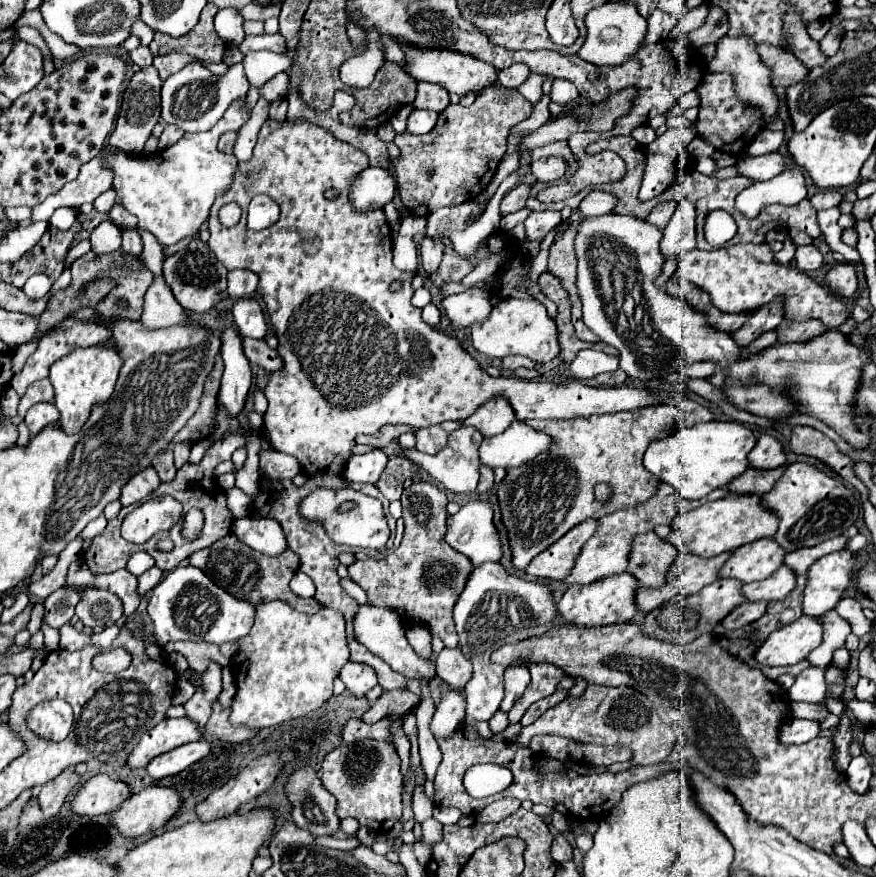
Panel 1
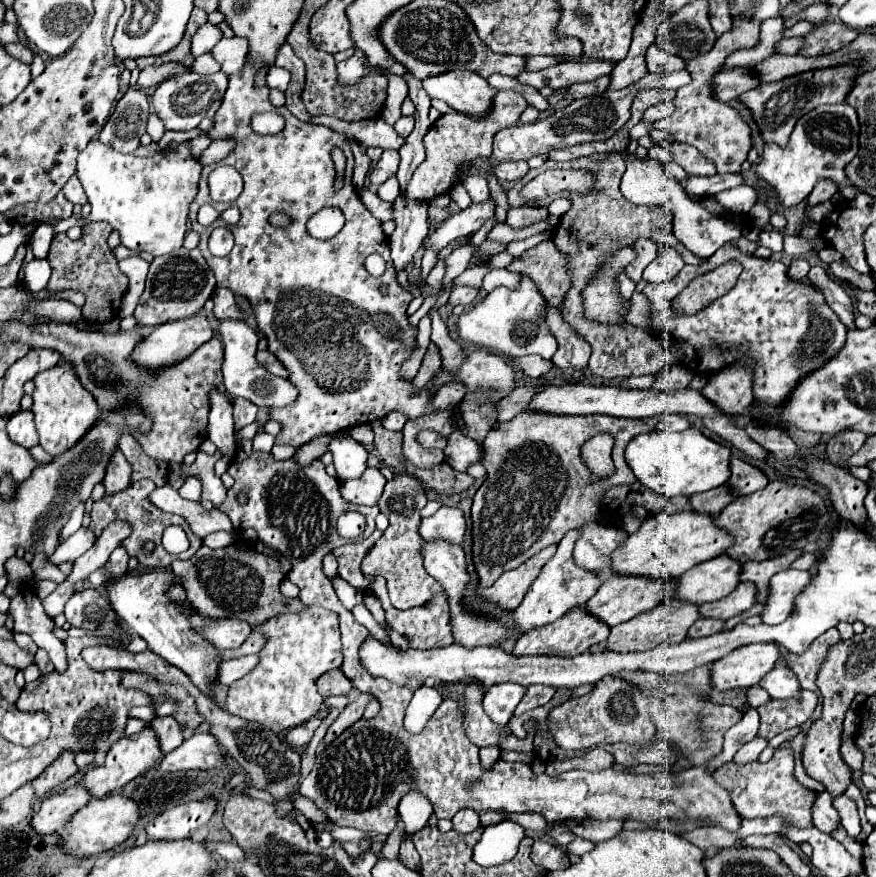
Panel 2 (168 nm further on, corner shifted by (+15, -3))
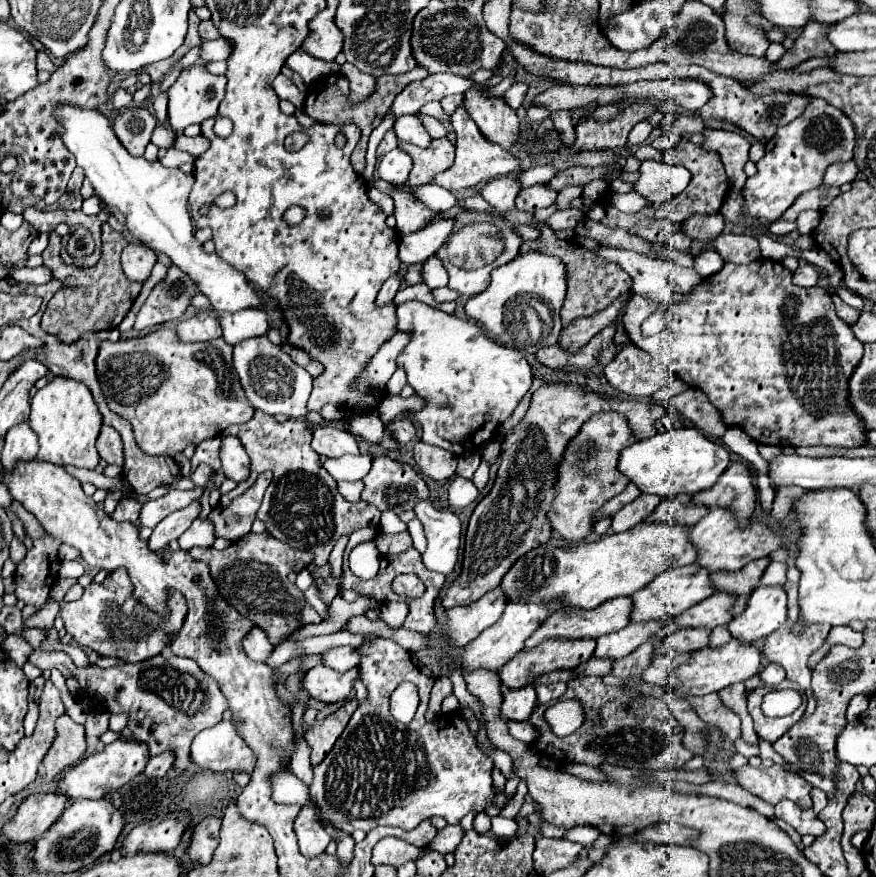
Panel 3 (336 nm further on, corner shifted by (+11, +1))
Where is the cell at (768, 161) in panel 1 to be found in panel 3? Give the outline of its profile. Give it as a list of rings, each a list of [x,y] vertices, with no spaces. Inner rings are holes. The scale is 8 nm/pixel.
[[[644,161],[634,191],[648,201],[648,207],[664,207],[688,187],[690,179],[688,169],[684,167],[672,169],[672,165],[666,165],[664,161]]]

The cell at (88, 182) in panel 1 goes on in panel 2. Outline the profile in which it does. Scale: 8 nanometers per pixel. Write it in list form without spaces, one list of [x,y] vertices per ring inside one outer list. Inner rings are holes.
[[[72,175],[72,177],[66,181],[66,185],[62,187],[62,191],[64,191],[64,195],[66,195],[66,199],[68,199],[70,203],[78,203],[78,205],[88,203],[86,193],[84,193],[84,189],[82,189],[82,185],[80,185],[80,181],[78,181],[76,175]]]

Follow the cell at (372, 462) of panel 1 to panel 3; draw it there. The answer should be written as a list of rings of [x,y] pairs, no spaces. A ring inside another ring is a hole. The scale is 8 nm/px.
[[[336,425],[316,427],[312,437],[312,449],[324,457],[342,457],[346,453],[358,455],[358,443],[354,435]]]

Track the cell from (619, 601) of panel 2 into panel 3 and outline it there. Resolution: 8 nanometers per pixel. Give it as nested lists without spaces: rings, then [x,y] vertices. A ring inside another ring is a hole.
[[[618,597],[612,601],[606,601],[606,605],[600,605],[592,611],[578,611],[572,609],[568,613],[552,613],[550,617],[546,617],[546,621],[526,639],[524,649],[532,649],[536,645],[540,645],[546,639],[598,639],[606,633],[614,633],[620,631],[628,625],[628,609],[632,609],[632,601],[628,601],[628,597]]]

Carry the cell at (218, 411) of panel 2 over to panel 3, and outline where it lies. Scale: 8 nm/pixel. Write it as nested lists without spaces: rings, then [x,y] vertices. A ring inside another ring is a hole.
[[[222,437],[222,447],[220,447],[220,461],[222,461],[222,473],[236,481],[242,483],[250,475],[250,457],[246,455],[244,447],[236,437]]]

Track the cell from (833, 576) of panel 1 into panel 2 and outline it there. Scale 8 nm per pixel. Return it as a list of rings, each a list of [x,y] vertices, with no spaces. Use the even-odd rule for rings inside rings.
[[[786,569],[776,573],[770,581],[770,597],[762,611],[762,621],[766,625],[778,625],[786,621],[788,615],[794,611],[796,597],[804,591],[810,579],[812,579],[810,571]]]

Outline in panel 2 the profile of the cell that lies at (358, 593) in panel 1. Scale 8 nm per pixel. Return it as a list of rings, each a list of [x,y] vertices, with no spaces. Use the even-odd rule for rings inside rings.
[[[363,602],[355,606],[351,613],[353,614],[354,619],[361,625],[365,626],[368,629],[369,634],[376,637],[378,641],[382,641],[382,643],[386,643],[387,645],[394,645],[390,641],[386,631],[384,631],[384,629],[382,629],[381,626],[375,621],[372,614],[364,606]]]

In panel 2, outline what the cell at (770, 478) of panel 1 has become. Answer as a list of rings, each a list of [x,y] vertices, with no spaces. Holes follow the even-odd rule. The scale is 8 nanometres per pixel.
[[[720,485],[712,491],[692,495],[690,501],[692,501],[694,511],[700,511],[700,513],[706,513],[706,515],[718,515],[736,497],[738,495],[728,485]]]

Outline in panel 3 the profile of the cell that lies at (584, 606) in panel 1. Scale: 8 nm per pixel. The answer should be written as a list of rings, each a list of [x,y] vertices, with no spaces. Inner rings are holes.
[[[544,641],[544,645],[536,649],[524,649],[500,669],[502,685],[506,689],[522,689],[522,687],[532,685],[544,673],[552,673],[560,669],[574,669],[592,657],[594,645],[596,645],[594,641]]]

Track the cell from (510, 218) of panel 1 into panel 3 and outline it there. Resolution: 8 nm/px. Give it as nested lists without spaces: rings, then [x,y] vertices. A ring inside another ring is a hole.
[[[436,255],[424,263],[422,277],[424,277],[428,289],[438,289],[438,287],[448,285],[448,273]]]

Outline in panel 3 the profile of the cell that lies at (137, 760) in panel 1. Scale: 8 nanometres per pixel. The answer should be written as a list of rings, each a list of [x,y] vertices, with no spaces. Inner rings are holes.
[[[116,739],[114,743],[106,745],[102,751],[96,751],[82,759],[78,765],[72,765],[64,777],[58,781],[58,793],[66,795],[68,799],[102,799],[106,793],[120,789],[130,779],[144,771],[148,761],[148,747],[140,745],[136,739]]]

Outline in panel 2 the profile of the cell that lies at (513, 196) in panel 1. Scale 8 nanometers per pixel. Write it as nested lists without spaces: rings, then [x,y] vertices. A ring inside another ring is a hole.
[[[488,199],[488,201],[482,201],[482,203],[472,203],[468,209],[460,211],[460,213],[452,213],[430,235],[430,239],[428,239],[428,243],[424,247],[432,247],[432,249],[440,251],[452,239],[476,233],[494,215],[494,209],[496,209],[496,201]]]

